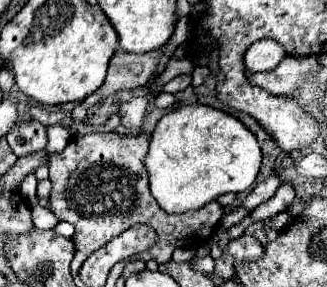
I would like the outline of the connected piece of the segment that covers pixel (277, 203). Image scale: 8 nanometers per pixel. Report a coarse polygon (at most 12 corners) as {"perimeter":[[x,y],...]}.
{"perimeter":[[282,183],[276,195],[250,213],[254,222],[286,211],[294,187]]}

